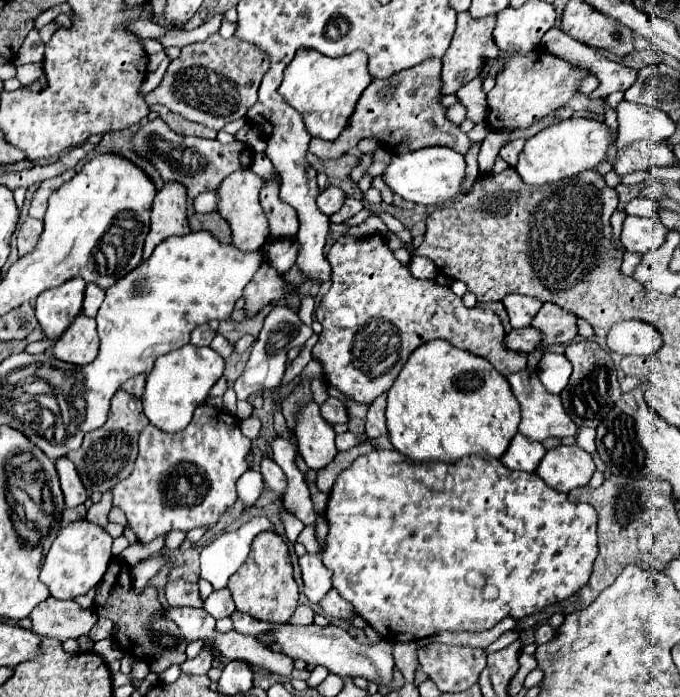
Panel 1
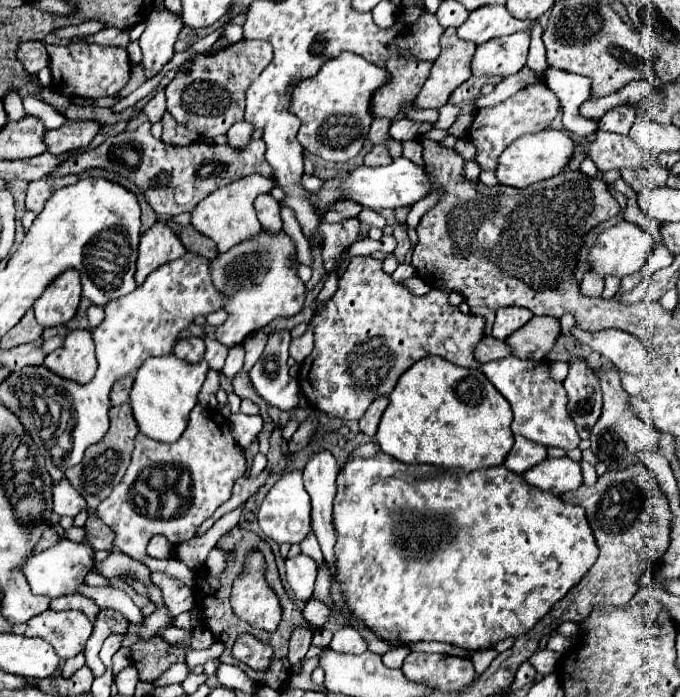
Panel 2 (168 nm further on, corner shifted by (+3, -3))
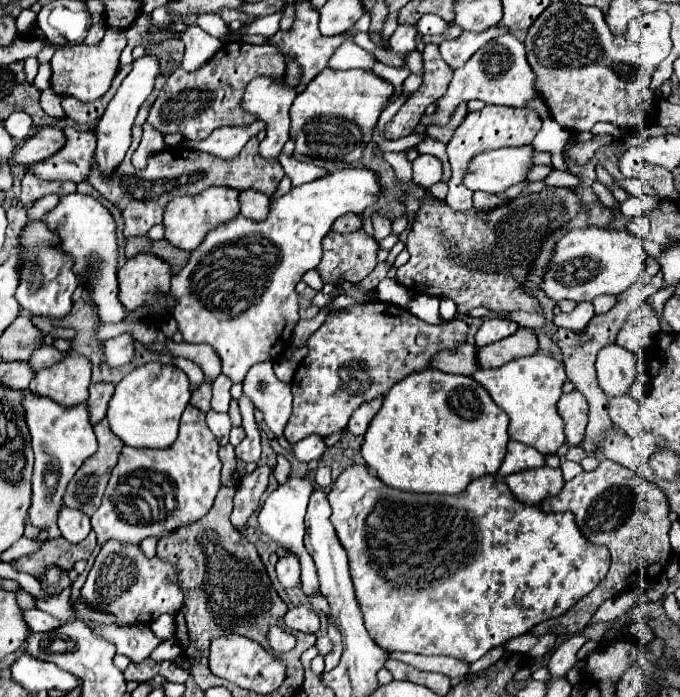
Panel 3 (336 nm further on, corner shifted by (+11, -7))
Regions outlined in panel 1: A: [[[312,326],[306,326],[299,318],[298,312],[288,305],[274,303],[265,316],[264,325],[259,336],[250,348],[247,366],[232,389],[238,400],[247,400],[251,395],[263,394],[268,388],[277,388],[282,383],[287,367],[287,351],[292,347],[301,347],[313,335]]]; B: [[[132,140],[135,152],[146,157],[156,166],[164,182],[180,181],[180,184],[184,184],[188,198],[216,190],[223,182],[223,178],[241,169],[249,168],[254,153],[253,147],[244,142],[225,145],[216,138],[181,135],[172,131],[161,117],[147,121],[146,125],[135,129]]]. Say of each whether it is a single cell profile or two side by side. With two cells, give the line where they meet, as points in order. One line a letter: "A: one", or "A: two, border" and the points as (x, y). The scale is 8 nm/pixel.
A: one
B: one

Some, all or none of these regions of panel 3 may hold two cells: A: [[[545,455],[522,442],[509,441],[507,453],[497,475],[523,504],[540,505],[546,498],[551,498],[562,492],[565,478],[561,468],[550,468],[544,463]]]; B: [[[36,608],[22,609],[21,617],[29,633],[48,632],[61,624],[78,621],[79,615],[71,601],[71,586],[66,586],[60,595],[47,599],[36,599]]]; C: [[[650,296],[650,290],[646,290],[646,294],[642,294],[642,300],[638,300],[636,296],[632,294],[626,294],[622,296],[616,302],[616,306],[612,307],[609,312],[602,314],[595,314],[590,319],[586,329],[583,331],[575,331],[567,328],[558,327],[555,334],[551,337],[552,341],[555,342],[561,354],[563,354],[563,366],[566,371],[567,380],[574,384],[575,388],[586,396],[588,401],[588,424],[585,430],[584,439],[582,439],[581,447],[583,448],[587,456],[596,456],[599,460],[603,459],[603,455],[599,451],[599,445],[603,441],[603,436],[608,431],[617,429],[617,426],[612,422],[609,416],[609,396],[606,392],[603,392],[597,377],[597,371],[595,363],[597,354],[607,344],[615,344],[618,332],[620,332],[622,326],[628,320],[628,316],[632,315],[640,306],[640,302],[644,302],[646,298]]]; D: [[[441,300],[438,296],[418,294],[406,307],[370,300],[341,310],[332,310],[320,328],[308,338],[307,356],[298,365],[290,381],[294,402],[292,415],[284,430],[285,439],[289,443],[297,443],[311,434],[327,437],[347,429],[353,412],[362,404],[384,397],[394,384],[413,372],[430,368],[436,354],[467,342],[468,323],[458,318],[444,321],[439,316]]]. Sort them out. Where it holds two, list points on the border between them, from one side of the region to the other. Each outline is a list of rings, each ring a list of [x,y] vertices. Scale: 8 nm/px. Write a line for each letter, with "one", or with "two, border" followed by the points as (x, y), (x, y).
A: two, border (544, 465), (516, 471), (502, 478)
B: two, border (36, 608), (45, 611), (57, 619), (60, 624)
C: one
D: two, border (406, 307), (429, 323), (436, 324), (444, 321)

